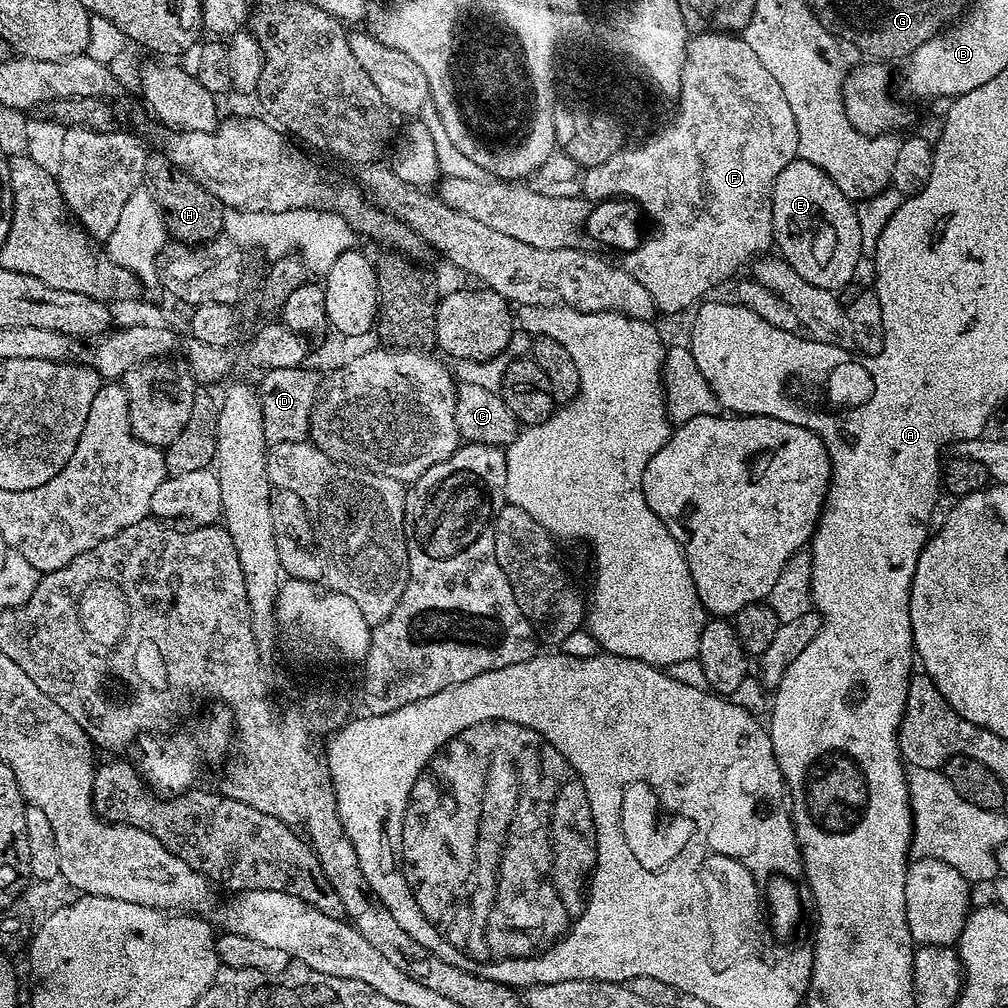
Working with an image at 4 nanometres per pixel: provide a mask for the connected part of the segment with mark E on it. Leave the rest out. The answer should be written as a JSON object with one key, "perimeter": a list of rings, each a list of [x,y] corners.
{"perimeter":[[[799,158],[792,160],[790,166],[778,174],[772,187],[772,235],[779,255],[790,266],[794,266],[794,270],[798,270],[806,282],[814,282],[814,286],[841,290],[851,282],[862,259],[862,234],[858,230],[856,204],[844,196],[834,182],[830,182],[823,170]]]}

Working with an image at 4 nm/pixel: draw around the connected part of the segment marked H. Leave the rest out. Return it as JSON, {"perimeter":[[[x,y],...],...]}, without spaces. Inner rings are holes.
{"perimeter":[[[145,155],[144,178],[142,186],[154,198],[161,218],[164,219],[164,231],[173,241],[184,246],[195,246],[210,242],[225,231],[224,215],[226,209],[210,190],[206,190],[194,178],[190,178],[180,168],[169,162],[167,155]]]}

